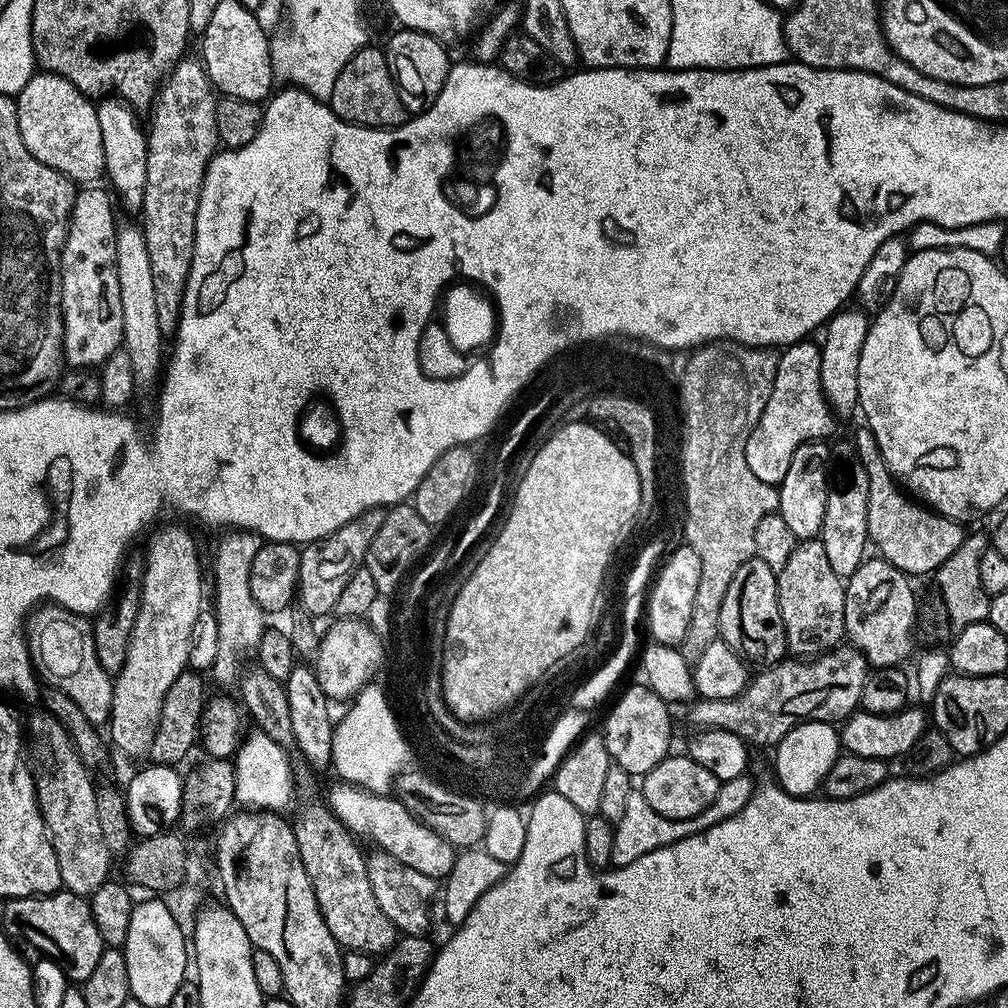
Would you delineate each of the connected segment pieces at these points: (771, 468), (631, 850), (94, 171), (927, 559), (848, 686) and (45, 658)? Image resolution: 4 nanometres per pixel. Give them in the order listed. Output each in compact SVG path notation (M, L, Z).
M812 342L787 345L779 353L770 402L766 402L762 418L758 418L746 438L746 462L750 471L767 484L778 486L786 478L786 470L790 470L794 450L810 440L827 437L832 428L834 413L820 385L820 348L808 343Z
M745 774L738 778L723 781L718 790L718 798L714 798L714 802L710 802L710 806L706 806L706 810L702 810L702 814L698 814L694 818L682 818L681 820L662 818L662 814L655 812L647 804L646 798L642 798L642 794L638 790L633 791L631 798L626 802L626 810L622 814L622 818L615 821L614 824L616 841L614 842L612 864L621 868L638 858L642 858L642 854L650 854L650 850L670 846L690 834L698 834L726 818L737 816L752 797L754 783L752 784L750 777L751 775Z
M37 71L15 101L22 142L34 158L80 186L95 185L99 181L96 179L105 175L96 104L69 80L53 72Z
M860 426L856 432L856 456L858 464L866 468L866 526L871 547L895 568L907 572L909 577L935 573L942 562L946 562L946 558L950 558L958 546L962 546L966 535L965 525L910 498L889 470L876 445L874 434L867 426Z
M837 646L815 658L785 658L778 664L763 669L760 677L753 679L748 687L733 700L697 699L691 705L692 716L700 726L729 728L744 737L745 741L775 746L794 725L805 720L840 722L861 707L864 699L864 682L870 675L870 665L860 649L855 646Z
M44 602L35 610L29 611L26 617L26 639L31 655L53 676L55 687L61 688L74 702L78 702L78 710L86 714L86 718L94 726L107 725L112 714L112 685L113 677L106 670L102 670L102 662L98 662L98 654L94 650L94 634L92 633L93 621L89 617L71 612L59 604Z

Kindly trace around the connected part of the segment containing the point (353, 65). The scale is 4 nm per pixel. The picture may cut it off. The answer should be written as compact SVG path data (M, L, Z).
M372 47L359 48L350 62L342 66L342 74L338 74L338 82L334 82L330 107L335 116L348 124L357 124L363 128L397 128L409 119L410 113L398 94L383 47Z

